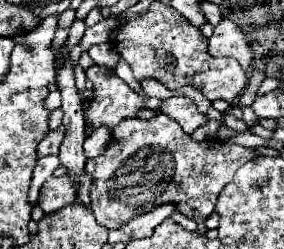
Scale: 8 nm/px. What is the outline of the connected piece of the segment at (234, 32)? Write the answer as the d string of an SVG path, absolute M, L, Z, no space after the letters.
M225 17L215 27L213 37L209 39L209 53L213 57L233 57L245 71L251 67L253 61L253 55L249 53L247 35Z

